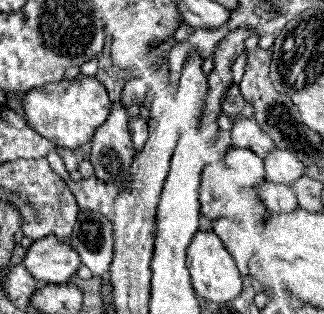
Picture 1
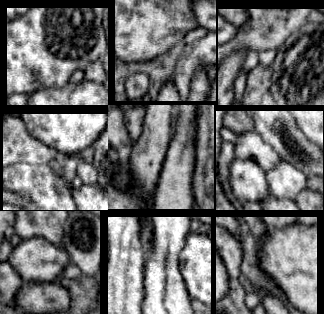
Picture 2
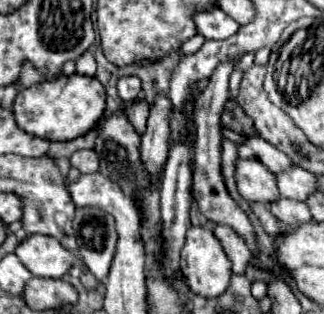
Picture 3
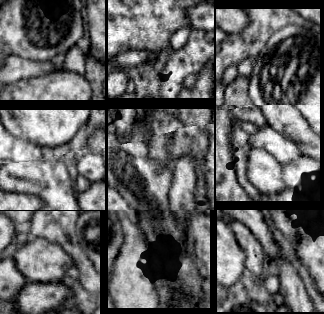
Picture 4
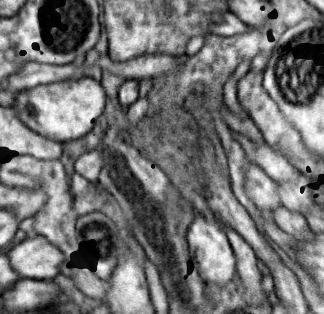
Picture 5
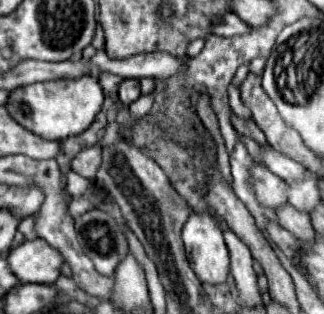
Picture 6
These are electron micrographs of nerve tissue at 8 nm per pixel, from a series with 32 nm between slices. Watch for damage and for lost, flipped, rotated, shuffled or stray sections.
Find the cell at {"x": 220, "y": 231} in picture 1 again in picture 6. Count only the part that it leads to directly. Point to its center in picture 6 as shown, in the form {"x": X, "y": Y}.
{"x": 242, "y": 267}

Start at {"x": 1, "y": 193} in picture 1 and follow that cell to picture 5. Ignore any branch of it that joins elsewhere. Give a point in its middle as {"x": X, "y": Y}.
{"x": 56, "y": 221}

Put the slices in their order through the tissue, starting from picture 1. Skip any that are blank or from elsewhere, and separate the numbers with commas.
1, 2, 3, 4, 5, 6

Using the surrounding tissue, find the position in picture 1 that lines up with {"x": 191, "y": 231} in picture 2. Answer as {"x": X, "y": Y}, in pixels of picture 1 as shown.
{"x": 198, "y": 228}

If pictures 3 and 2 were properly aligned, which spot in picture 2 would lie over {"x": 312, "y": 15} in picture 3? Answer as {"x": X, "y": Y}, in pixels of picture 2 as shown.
{"x": 316, "y": 22}

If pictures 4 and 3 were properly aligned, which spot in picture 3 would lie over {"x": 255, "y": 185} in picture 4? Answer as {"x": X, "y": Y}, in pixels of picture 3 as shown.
{"x": 251, "y": 198}

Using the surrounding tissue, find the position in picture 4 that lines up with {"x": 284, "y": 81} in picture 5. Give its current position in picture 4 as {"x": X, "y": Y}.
{"x": 267, "y": 91}

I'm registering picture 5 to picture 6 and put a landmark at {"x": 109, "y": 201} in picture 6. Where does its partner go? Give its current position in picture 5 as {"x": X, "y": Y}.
{"x": 111, "y": 204}

